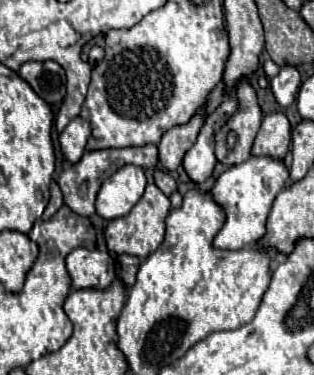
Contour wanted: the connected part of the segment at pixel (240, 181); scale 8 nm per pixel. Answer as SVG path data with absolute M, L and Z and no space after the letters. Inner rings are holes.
M252 156L250 160L228 168L216 184L212 186L212 194L216 202L226 210L226 224L214 238L216 248L226 250L240 250L248 246L256 246L266 234L266 218L270 214L272 202L278 192L288 182L288 168L284 160L270 158L270 156Z

